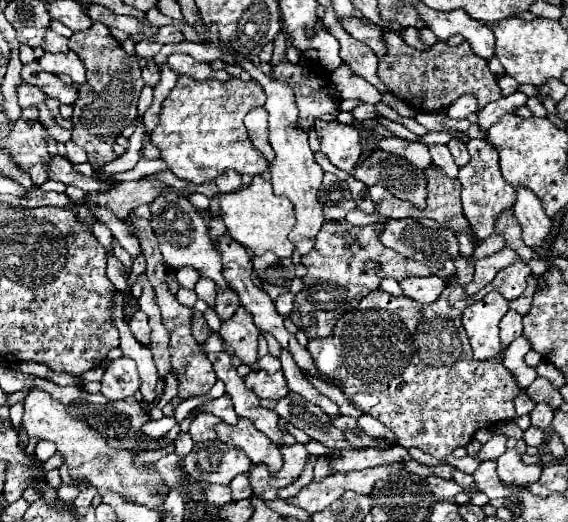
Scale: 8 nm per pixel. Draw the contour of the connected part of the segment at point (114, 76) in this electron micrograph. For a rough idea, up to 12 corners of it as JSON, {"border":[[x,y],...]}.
{"border":[[100,22],[68,46],[86,66],[72,142],[98,170],[136,120],[140,66]]}

